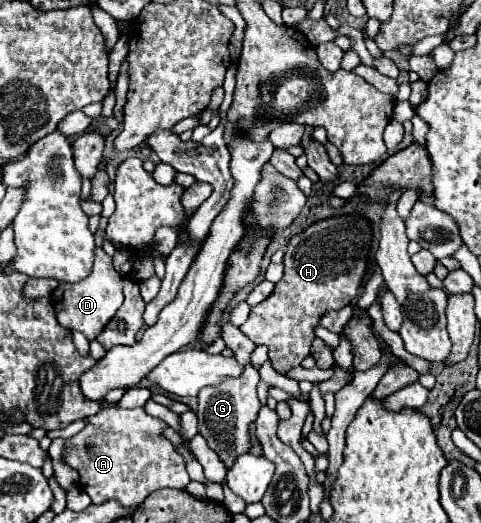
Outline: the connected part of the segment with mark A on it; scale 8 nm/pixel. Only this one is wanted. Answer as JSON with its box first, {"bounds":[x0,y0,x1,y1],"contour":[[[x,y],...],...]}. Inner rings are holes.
{"bounds":[62,407,190,507],"contour":[[[102,407],[100,413],[84,421],[86,427],[64,441],[62,461],[78,471],[79,485],[83,485],[92,503],[118,499],[126,507],[136,507],[158,489],[186,489],[190,483],[184,457],[164,437],[168,425],[162,419],[150,417],[144,407]]]}

